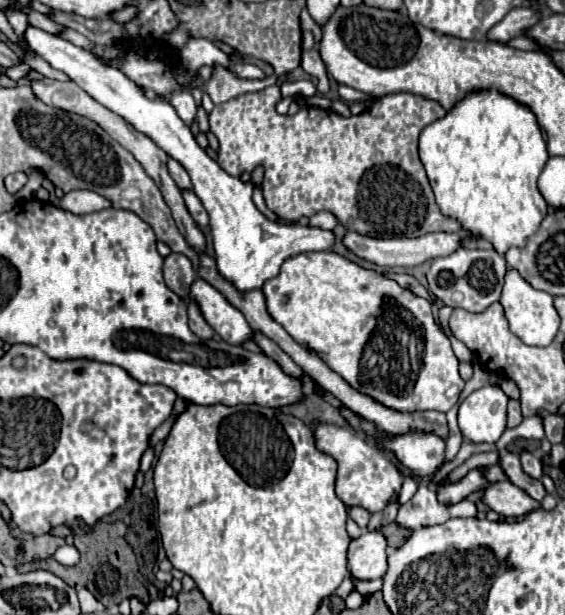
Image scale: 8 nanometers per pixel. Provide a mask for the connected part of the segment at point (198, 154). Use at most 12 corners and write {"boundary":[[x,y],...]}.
{"boundary":[[27,29],[27,45],[191,177],[219,275],[255,291],[329,229],[269,221],[163,95],[91,51]]}

